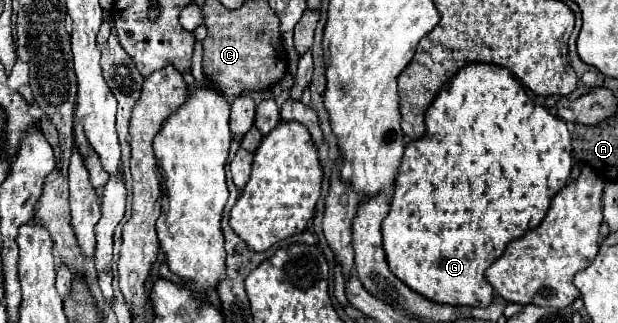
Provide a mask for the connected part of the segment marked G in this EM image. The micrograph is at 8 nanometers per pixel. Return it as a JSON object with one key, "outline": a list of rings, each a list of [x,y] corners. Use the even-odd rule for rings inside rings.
{"outline":[[[470,63],[470,65],[462,67],[456,73],[456,77],[452,77],[440,89],[438,97],[430,105],[430,109],[426,113],[426,135],[416,141],[410,141],[404,149],[402,161],[398,165],[396,181],[394,181],[394,195],[392,195],[392,203],[390,203],[390,213],[382,221],[384,253],[386,253],[386,261],[390,265],[390,271],[400,281],[404,281],[412,291],[422,293],[426,299],[430,299],[434,303],[446,303],[446,305],[454,305],[454,307],[460,307],[460,305],[486,307],[486,305],[490,305],[494,299],[494,289],[486,281],[484,271],[504,253],[504,249],[510,241],[524,237],[526,231],[540,225],[540,221],[544,219],[544,215],[550,207],[552,197],[568,183],[568,177],[570,177],[574,166],[568,127],[562,119],[550,115],[546,109],[524,109],[524,105],[528,101],[530,101],[528,89],[522,85],[522,81],[518,81],[510,73],[510,69],[498,67],[498,65],[488,65],[488,63]]]}

